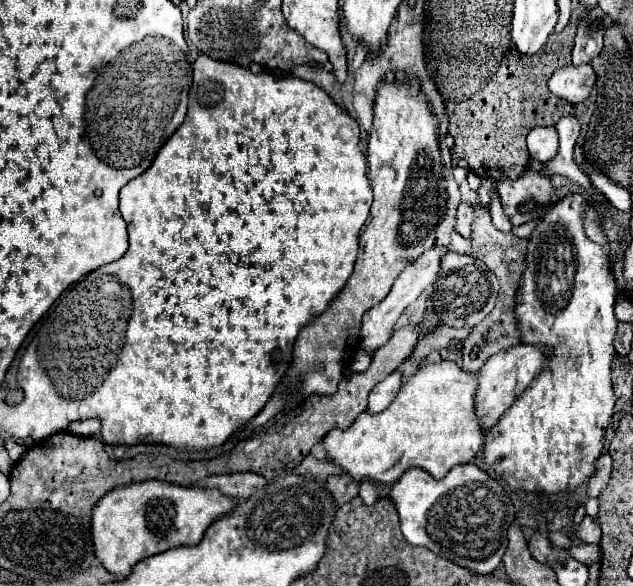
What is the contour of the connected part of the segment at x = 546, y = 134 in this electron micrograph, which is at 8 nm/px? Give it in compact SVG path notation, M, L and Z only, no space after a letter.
M537 126L527 134L529 156L539 162L551 160L559 150L557 130L553 126Z

